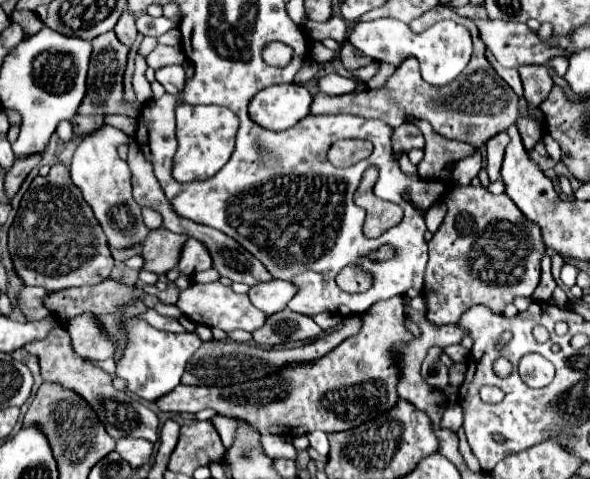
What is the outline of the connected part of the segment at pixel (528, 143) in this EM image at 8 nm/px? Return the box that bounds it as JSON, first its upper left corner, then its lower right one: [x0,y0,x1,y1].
[515,98,541,152]

